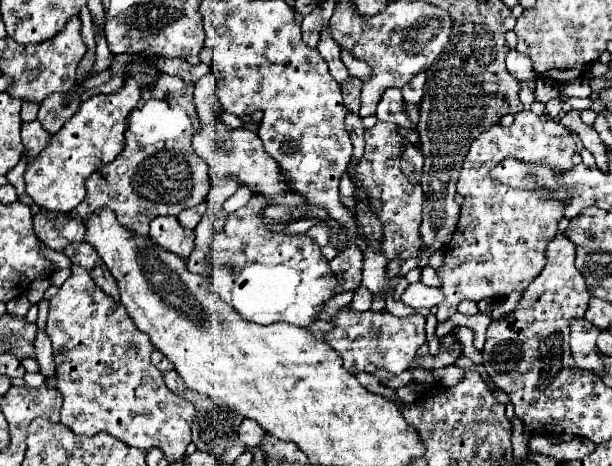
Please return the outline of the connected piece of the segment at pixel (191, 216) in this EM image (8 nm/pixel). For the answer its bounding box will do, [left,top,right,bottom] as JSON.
[177,201,207,229]

